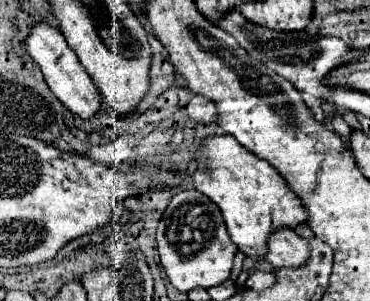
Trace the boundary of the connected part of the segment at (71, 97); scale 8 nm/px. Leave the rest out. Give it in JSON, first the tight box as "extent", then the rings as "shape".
{"extent":[26,23,100,119],"shape":[[[38,23],[38,25],[34,25],[34,29],[30,29],[28,39],[26,39],[26,51],[40,65],[40,71],[42,71],[48,87],[52,89],[52,93],[72,113],[80,115],[82,119],[90,119],[100,109],[100,93],[98,93],[98,89],[94,87],[90,75],[80,65],[76,53],[68,47],[64,35],[58,29],[54,29],[50,23]]]}

